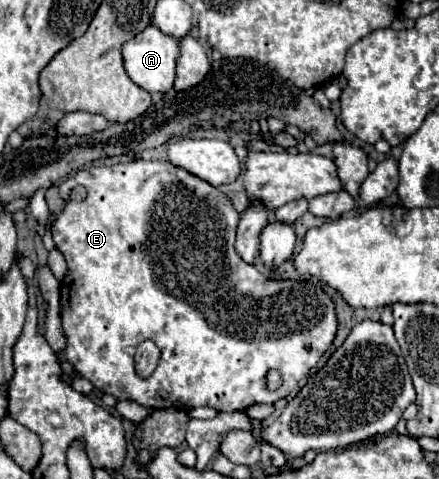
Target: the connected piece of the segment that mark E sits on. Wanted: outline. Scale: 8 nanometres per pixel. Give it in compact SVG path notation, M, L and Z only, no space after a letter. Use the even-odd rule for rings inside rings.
M130 160L114 166L92 166L90 170L80 170L68 180L64 180L60 186L60 196L64 198L64 208L58 212L54 222L50 224L56 248L64 254L68 262L68 274L62 280L62 326L64 334L68 338L68 346L64 350L64 358L76 368L78 374L88 378L94 388L112 394L116 400L134 400L144 408L182 408L184 412L198 406L210 406L218 412L240 412L248 406L266 402L274 404L276 400L290 396L292 390L296 390L296 384L308 376L310 368L316 366L320 356L330 348L338 320L334 314L334 302L330 296L312 282L296 282L296 280L268 280L262 276L252 264L246 264L238 252L234 250L234 238L236 238L236 226L240 220L240 214L234 210L230 198L222 194L216 186L208 184L206 180L190 174L188 170L174 166L168 160ZM76 186L84 186L88 190L88 196L80 202L68 200L70 192ZM150 338L158 344L162 356L156 366L156 370L148 378L140 378L134 372L134 352L136 346ZM278 370L282 374L282 384L278 390L268 390L266 386L266 372Z

